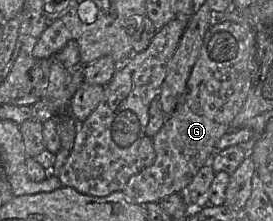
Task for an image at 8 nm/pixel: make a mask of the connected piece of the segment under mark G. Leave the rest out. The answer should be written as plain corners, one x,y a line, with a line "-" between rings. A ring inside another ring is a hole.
225,21
211,25
205,33
198,61
191,72
185,92
160,131
152,138
156,159
153,165
143,167
129,178
123,190
126,197
132,202
146,205
159,202
172,193
186,191
199,169
212,158
217,141
230,130
231,122
246,102
257,77
255,30
250,24

